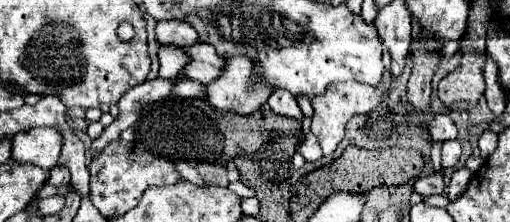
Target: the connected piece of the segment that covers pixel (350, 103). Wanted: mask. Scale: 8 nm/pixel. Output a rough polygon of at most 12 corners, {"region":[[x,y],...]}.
{"region":[[332,84],[312,100],[312,134],[328,156],[356,114],[370,114],[390,94],[380,86]]}

